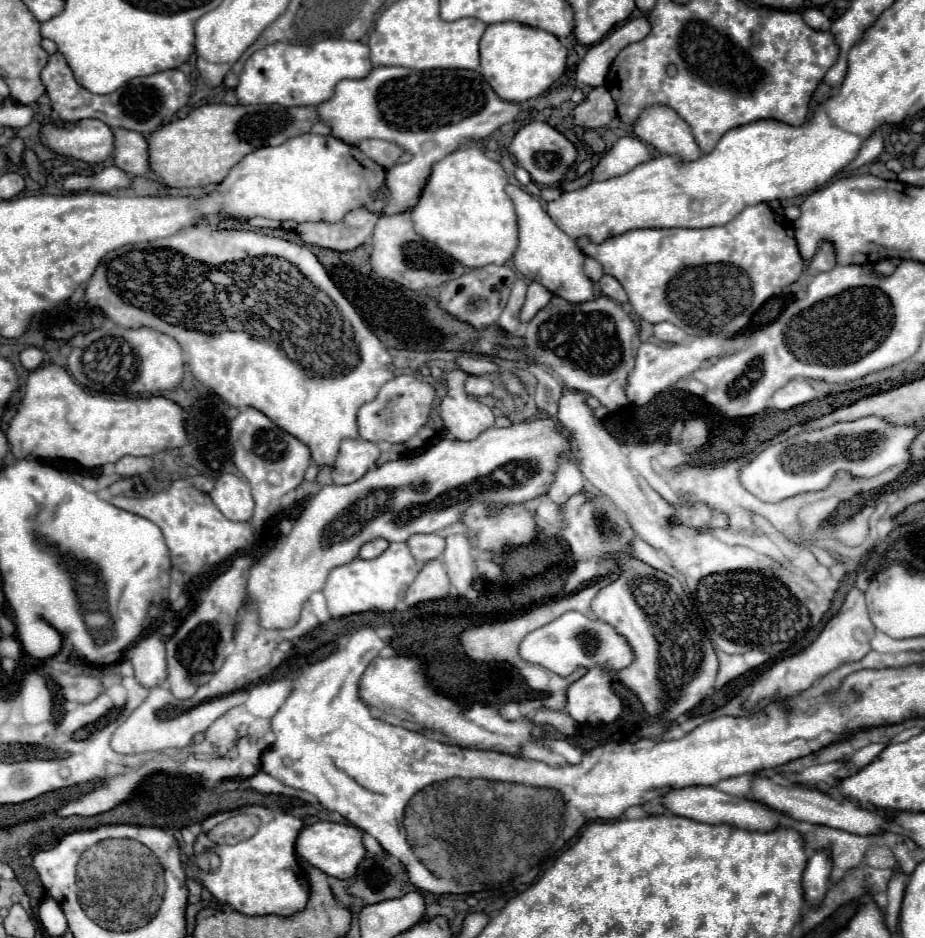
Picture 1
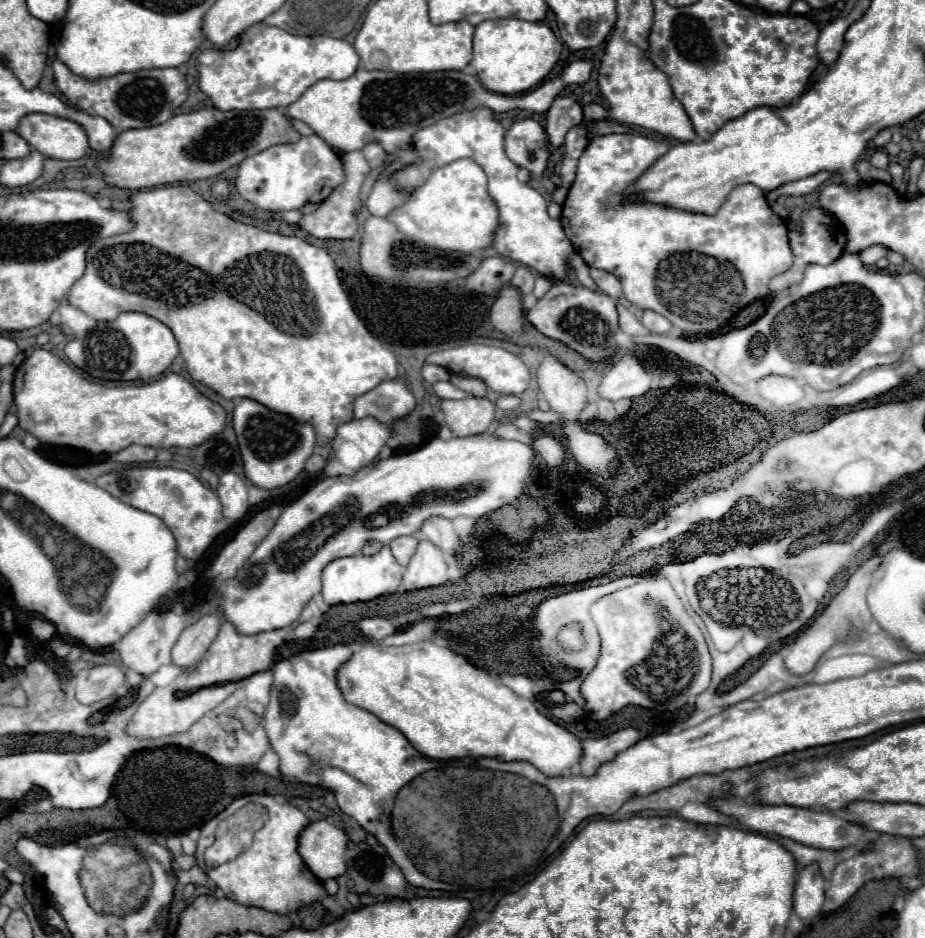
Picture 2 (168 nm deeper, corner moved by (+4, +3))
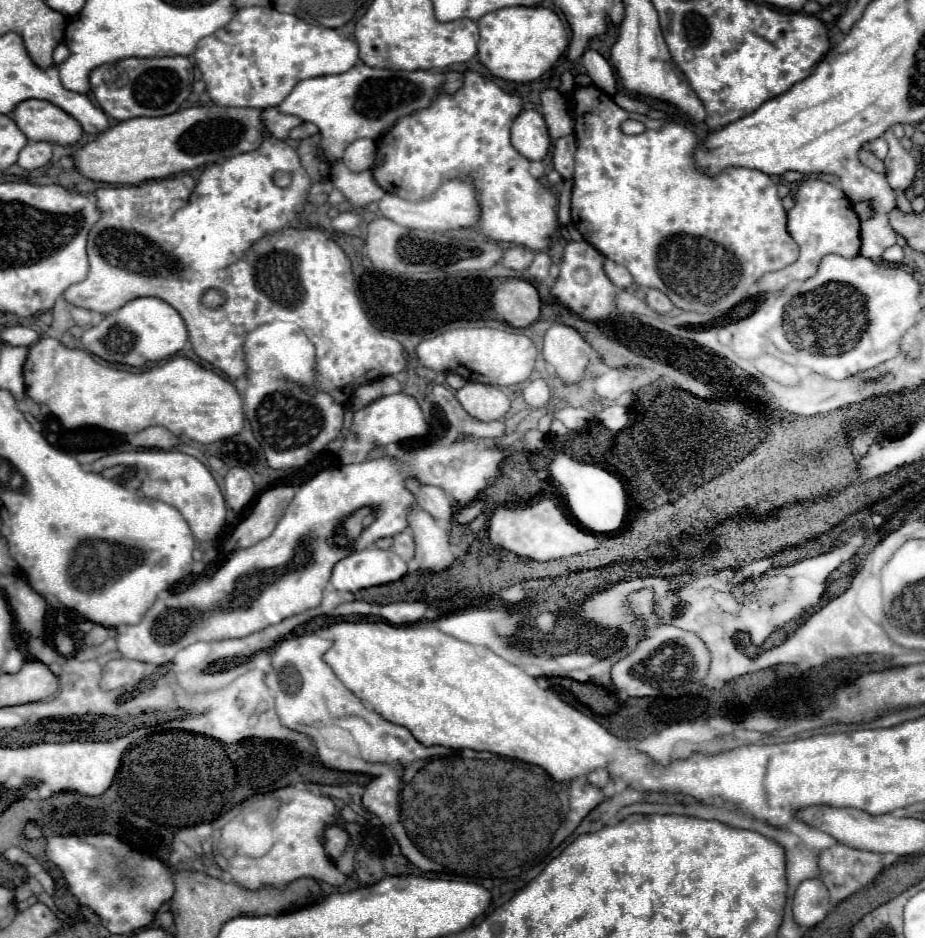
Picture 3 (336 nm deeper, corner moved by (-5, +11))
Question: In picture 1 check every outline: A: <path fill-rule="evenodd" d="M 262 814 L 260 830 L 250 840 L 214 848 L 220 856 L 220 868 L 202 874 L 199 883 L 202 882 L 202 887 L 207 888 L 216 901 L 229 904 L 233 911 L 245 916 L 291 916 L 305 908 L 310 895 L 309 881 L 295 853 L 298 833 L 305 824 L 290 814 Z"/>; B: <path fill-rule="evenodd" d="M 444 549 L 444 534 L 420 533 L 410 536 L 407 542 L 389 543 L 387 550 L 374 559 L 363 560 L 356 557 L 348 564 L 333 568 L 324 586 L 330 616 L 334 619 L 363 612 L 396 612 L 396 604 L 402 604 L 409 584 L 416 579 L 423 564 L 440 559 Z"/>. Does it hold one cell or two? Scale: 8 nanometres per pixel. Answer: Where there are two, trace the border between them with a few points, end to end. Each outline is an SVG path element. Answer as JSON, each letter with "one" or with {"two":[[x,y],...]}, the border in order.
{"A":"one","B":{"two":[[407,542],[411,555],[422,565]]}}

